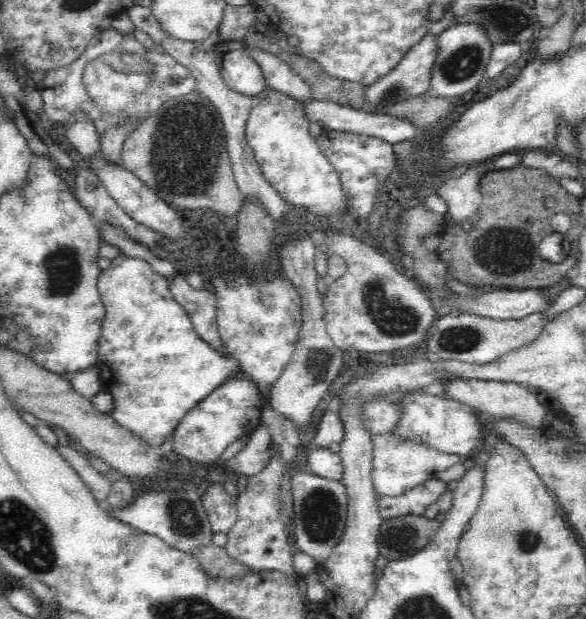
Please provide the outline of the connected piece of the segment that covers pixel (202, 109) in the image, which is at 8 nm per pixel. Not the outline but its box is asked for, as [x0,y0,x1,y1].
[121,91,243,219]

